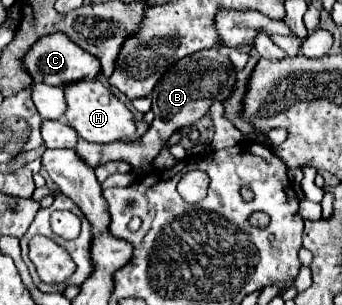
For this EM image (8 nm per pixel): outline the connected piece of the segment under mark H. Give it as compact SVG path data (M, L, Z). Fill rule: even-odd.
M81 80L73 82L65 88L65 100L67 100L67 110L65 110L65 122L75 128L75 132L87 140L87 142L115 142L115 140L127 140L135 132L133 116L127 110L123 102L119 102L113 92L105 88L103 82L99 80Z

